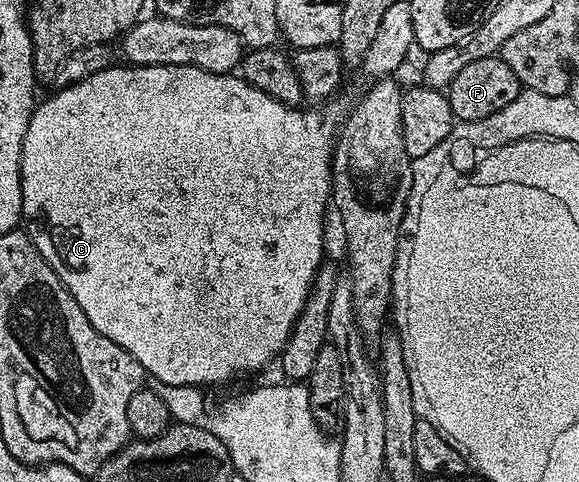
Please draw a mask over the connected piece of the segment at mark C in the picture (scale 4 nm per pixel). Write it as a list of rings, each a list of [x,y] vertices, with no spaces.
[[[113,64],[113,65],[111,65],[111,66],[109,66],[109,67],[108,67],[108,69],[106,69],[106,70],[103,70],[103,71],[102,71],[102,72],[98,72],[98,73],[97,73],[97,74],[95,74],[95,75],[94,75],[94,76],[90,76],[90,77],[89,77],[89,78],[87,78],[87,79],[86,79],[86,80],[82,80],[82,81],[81,81],[81,82],[76,82],[76,83],[74,83],[74,85],[72,85],[72,86],[66,86],[66,87],[63,87],[63,88],[60,88],[60,89],[57,89],[57,90],[56,90],[56,91],[55,91],[55,92],[52,92],[52,93],[56,93],[56,94],[52,94],[52,95],[50,95],[50,96],[49,96],[49,98],[48,98],[48,99],[46,99],[46,100],[45,100],[45,102],[44,102],[44,99],[43,99],[43,101],[41,101],[41,102],[40,102],[40,103],[39,103],[39,105],[37,105],[37,107],[36,107],[36,109],[35,109],[35,110],[33,110],[33,112],[32,112],[32,115],[31,115],[31,116],[30,116],[30,124],[29,124],[29,125],[28,125],[28,127],[27,127],[27,128],[26,128],[26,136],[25,136],[25,137],[24,137],[24,139],[23,139],[23,140],[22,140],[22,160],[21,160],[21,161],[20,161],[20,213],[21,213],[21,215],[23,215],[23,217],[24,217],[24,218],[25,218],[25,219],[27,219],[27,221],[28,221],[28,218],[29,218],[29,220],[30,220],[30,221],[32,221],[32,230],[33,230],[33,231],[32,231],[32,230],[31,230],[31,233],[32,233],[32,234],[33,234],[33,235],[34,235],[34,238],[35,238],[35,243],[36,243],[36,247],[37,247],[37,248],[38,248],[38,252],[39,252],[39,253],[40,253],[40,255],[42,255],[42,256],[43,256],[43,257],[44,257],[44,259],[45,259],[45,260],[46,260],[46,264],[50,264],[50,268],[54,268],[54,272],[55,272],[55,273],[56,273],[56,275],[57,275],[57,276],[59,276],[59,278],[60,278],[60,279],[61,279],[61,280],[62,280],[62,284],[63,284],[63,285],[64,285],[64,287],[66,287],[66,289],[67,289],[67,290],[69,290],[69,292],[70,292],[70,293],[72,293],[72,295],[73,295],[73,296],[74,296],[74,300],[78,300],[78,304],[79,304],[79,305],[80,305],[80,307],[81,307],[81,308],[82,308],[82,312],[86,312],[86,320],[90,320],[90,324],[94,324],[94,328],[98,328],[98,332],[102,332],[102,336],[106,336],[106,340],[114,340],[114,344],[118,344],[118,348],[122,348],[122,349],[123,349],[123,350],[125,350],[125,351],[126,351],[126,352],[130,352],[130,356],[134,356],[134,360],[138,360],[138,364],[139,364],[139,365],[140,365],[140,366],[141,366],[141,368],[142,368],[142,369],[143,369],[143,370],[144,370],[144,372],[145,372],[145,375],[147,375],[147,377],[148,377],[148,378],[149,378],[149,379],[152,379],[152,380],[155,380],[155,381],[158,381],[158,382],[161,382],[161,383],[162,383],[162,384],[170,384],[170,385],[171,385],[171,386],[198,386],[198,387],[201,387],[201,388],[209,388],[209,387],[208,387],[208,386],[216,386],[216,385],[218,385],[218,384],[219,384],[219,382],[228,382],[228,381],[230,381],[230,380],[231,380],[231,378],[236,378],[236,377],[238,377],[238,376],[239,376],[239,374],[252,374],[252,373],[254,373],[254,372],[255,372],[255,370],[260,370],[260,369],[262,369],[262,368],[263,368],[263,366],[268,366],[268,365],[270,365],[270,364],[271,364],[271,362],[272,362],[272,365],[273,365],[273,363],[275,363],[275,362],[276,362],[276,361],[277,361],[277,359],[279,359],[279,356],[280,356],[280,351],[281,351],[281,350],[283,350],[283,349],[284,349],[284,345],[285,345],[285,344],[287,344],[287,343],[288,343],[288,338],[289,338],[289,337],[290,337],[290,335],[291,335],[291,334],[292,334],[292,329],[294,329],[294,328],[295,328],[295,327],[296,327],[296,321],[297,321],[297,320],[298,320],[298,316],[299,316],[299,315],[300,315],[300,313],[301,313],[301,312],[302,312],[302,308],[303,308],[303,307],[304,307],[304,305],[305,305],[305,304],[306,304],[306,300],[307,300],[307,299],[308,299],[308,295],[309,295],[309,294],[311,294],[311,292],[312,292],[312,286],[313,286],[313,284],[314,284],[314,283],[316,283],[316,274],[317,274],[317,273],[318,273],[318,271],[319,271],[319,270],[320,270],[320,268],[321,268],[321,265],[322,265],[322,263],[323,263],[323,262],[324,262],[324,261],[325,261],[325,258],[324,258],[324,213],[326,213],[326,212],[327,212],[327,210],[328,210],[328,206],[329,206],[329,210],[330,210],[330,195],[331,195],[331,192],[332,192],[332,152],[333,152],[333,149],[334,149],[334,126],[333,126],[333,130],[332,130],[332,126],[331,126],[331,124],[330,124],[330,123],[328,123],[328,122],[327,122],[327,120],[326,120],[326,119],[324,119],[324,118],[323,118],[323,116],[322,116],[322,115],[320,115],[320,114],[319,114],[319,112],[318,112],[318,111],[316,111],[316,110],[312,110],[312,111],[310,111],[310,112],[309,112],[309,114],[308,114],[308,115],[304,115],[304,114],[303,114],[303,112],[302,112],[302,111],[303,111],[303,109],[300,109],[300,108],[293,108],[293,107],[291,107],[291,106],[287,106],[287,105],[286,105],[286,104],[282,104],[282,103],[281,103],[281,102],[279,102],[279,101],[278,101],[278,100],[274,100],[274,96],[266,96],[266,92],[262,92],[262,91],[261,91],[261,90],[259,90],[259,89],[258,89],[258,88],[254,88],[254,87],[253,87],[253,86],[252,86],[252,85],[250,85],[250,84],[249,84],[249,83],[248,83],[248,82],[245,82],[245,81],[244,81],[244,79],[243,79],[243,78],[241,78],[241,77],[239,77],[239,76],[233,76],[233,75],[232,75],[232,74],[215,74],[215,73],[214,73],[214,72],[206,72],[206,71],[205,71],[205,70],[203,70],[203,69],[202,69],[202,68],[198,68],[198,67],[197,67],[197,66],[133,66],[133,65],[131,65],[131,64],[123,64],[123,65],[124,65],[124,66],[119,66],[119,64]]]

